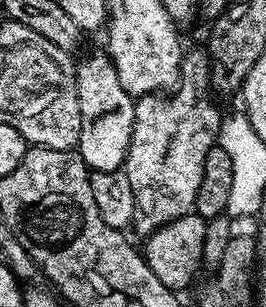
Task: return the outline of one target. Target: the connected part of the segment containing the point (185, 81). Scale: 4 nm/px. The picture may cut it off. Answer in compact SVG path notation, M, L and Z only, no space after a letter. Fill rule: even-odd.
M205 48L194 49L191 53L189 50L183 56L180 80L169 95L147 95L135 100L132 139L124 166L134 200L133 232L142 233L141 235L155 233L168 222L180 219L193 210L196 191L200 191L200 179L204 175L204 159L208 151L215 148L224 116L223 110L218 110L213 100L215 101L210 87L210 58Z

